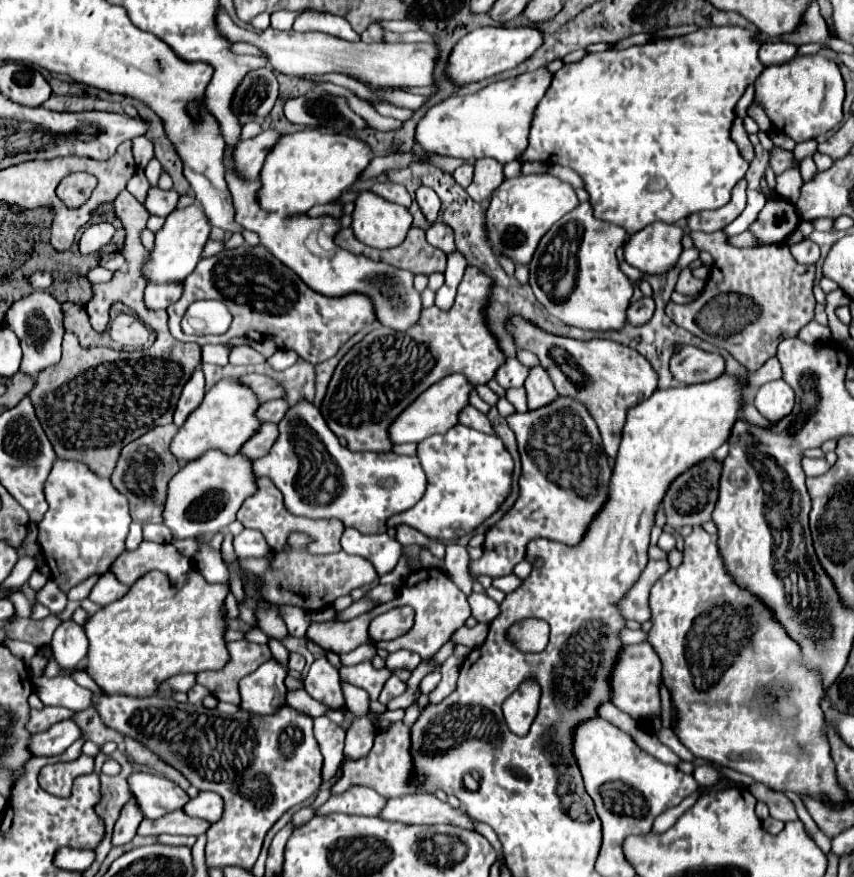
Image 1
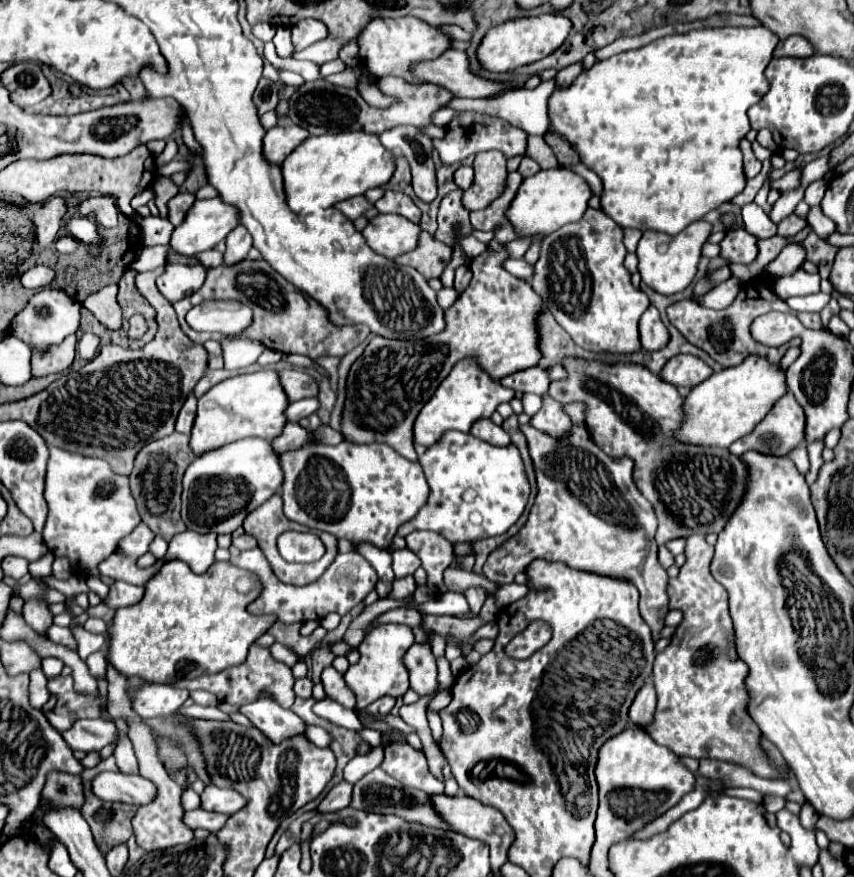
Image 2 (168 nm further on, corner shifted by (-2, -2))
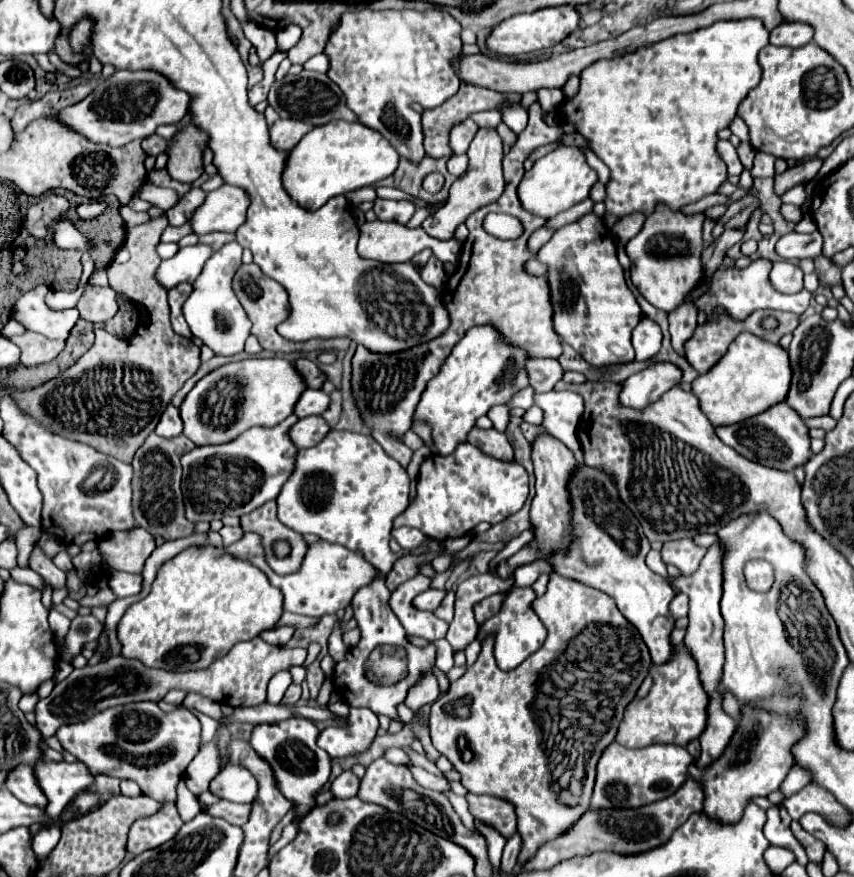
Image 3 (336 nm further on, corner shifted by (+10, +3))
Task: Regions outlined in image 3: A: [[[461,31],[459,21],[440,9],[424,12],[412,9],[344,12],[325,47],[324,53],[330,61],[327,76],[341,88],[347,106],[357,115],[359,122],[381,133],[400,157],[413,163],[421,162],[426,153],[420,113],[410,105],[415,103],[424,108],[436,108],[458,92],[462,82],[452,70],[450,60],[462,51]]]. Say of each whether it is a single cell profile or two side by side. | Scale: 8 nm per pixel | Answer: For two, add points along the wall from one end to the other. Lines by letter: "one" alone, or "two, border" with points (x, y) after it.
A: one

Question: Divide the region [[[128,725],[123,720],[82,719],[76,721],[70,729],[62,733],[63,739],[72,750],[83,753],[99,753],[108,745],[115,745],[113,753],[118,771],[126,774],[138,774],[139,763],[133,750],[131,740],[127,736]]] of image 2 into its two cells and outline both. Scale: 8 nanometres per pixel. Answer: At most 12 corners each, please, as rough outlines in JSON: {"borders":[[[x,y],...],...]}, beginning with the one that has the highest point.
{"borders":[[[111,718],[82,719],[62,733],[72,750],[118,746]],[[115,720],[121,743],[114,750],[118,771],[138,774],[139,763],[131,740],[128,725]]]}

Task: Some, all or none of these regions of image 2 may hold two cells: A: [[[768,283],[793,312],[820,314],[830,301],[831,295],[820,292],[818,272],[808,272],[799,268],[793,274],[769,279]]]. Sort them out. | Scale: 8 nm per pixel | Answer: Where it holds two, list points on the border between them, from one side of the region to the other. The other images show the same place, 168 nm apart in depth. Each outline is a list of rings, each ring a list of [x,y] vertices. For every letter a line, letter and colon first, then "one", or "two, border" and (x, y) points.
A: two, border (819, 292), (805, 296), (789, 297), (785, 300)

